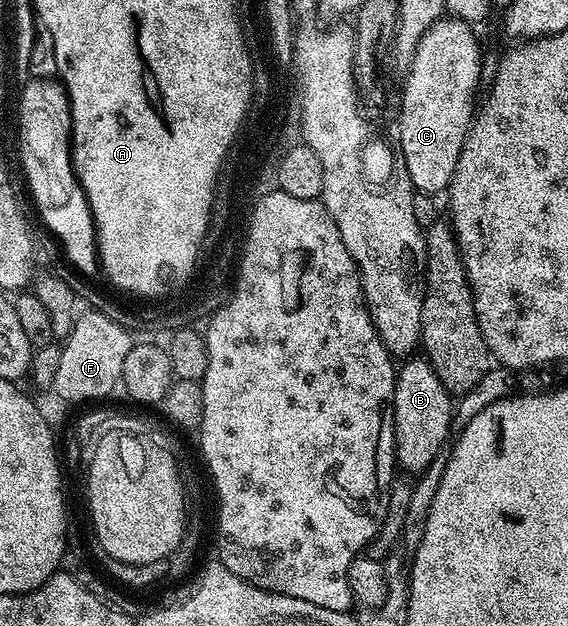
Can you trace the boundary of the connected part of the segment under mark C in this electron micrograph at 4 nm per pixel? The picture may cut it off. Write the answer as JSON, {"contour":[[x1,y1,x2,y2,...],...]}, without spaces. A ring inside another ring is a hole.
{"contour":[[442,18,436,20,431,26,431,30,427,30,423,34,423,38,417,43,417,49,413,55,413,59,407,65,409,74,405,80,405,93,401,96,401,152,399,148,399,156,403,161,403,167,409,172,409,180,412,182,414,189,421,194,438,194,444,193,448,189,451,178,455,174,455,162,459,162,459,154,463,150,463,142,469,134,469,126,473,122,475,115,475,104,473,108,473,99,476,98,477,83,482,83,481,67,483,56,481,56,481,48,477,45,477,36,470,25,464,24,462,20,454,20,452,18]]}

